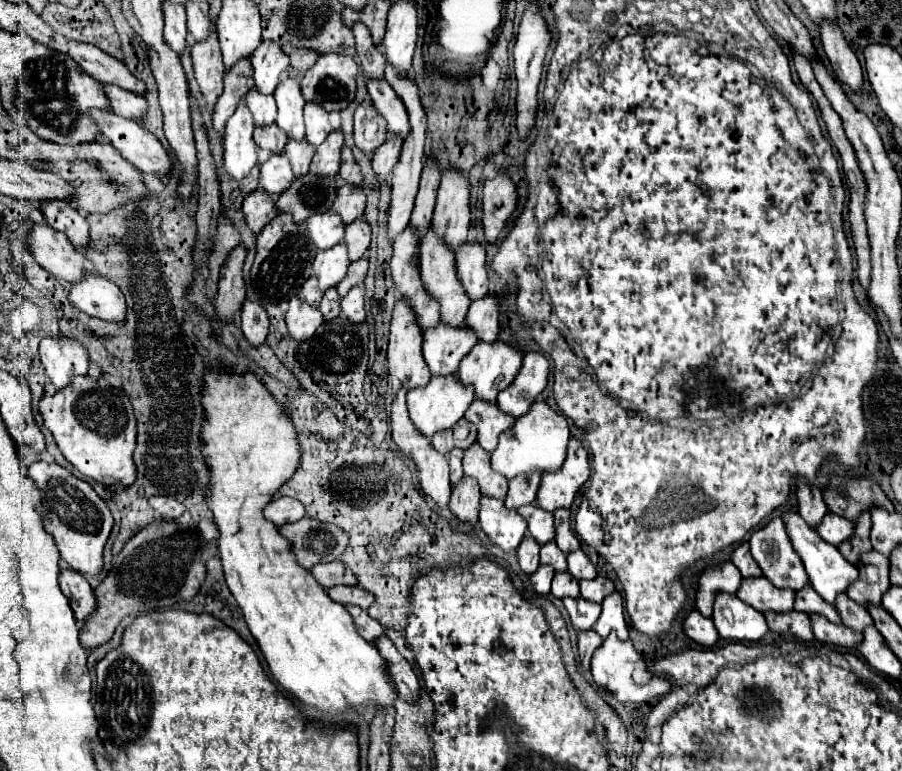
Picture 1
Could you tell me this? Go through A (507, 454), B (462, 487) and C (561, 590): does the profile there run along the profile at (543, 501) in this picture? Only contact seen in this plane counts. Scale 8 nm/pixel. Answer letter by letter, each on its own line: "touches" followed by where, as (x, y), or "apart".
A: touches (563, 462)
B: apart
C: apart

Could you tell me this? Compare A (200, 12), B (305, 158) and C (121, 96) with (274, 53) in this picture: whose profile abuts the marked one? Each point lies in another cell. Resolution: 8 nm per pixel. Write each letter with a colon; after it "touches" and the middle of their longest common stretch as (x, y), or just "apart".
A: apart
B: apart
C: apart

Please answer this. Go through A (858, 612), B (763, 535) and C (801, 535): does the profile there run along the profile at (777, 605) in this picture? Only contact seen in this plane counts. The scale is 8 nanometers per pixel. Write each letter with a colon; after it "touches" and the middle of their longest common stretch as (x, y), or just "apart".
A: apart
B: touches (778, 586)
C: apart

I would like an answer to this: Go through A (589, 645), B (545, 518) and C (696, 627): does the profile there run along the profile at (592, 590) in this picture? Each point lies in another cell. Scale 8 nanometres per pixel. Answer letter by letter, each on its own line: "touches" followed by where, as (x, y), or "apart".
A: apart
B: apart
C: apart

